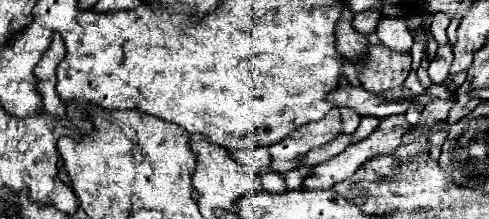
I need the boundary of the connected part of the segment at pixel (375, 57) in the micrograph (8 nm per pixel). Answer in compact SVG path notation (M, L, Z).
M370 45L368 59L360 65L358 79L370 93L382 93L400 87L410 73L410 55L388 51L384 45Z

